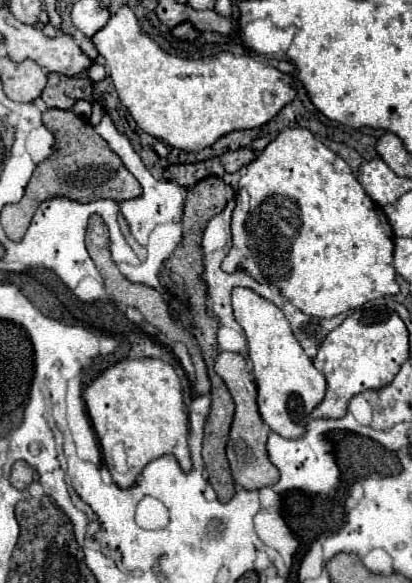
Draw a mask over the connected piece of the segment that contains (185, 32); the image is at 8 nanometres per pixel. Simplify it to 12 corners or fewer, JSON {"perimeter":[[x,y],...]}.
{"perimeter":[[190,23],[174,27],[178,39],[194,39],[198,35]]}

